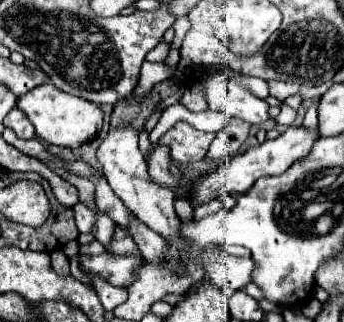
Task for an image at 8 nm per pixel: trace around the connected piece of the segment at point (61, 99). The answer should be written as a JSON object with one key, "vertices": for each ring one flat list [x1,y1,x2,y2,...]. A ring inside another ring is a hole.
{"vertices":[[44,83,26,95,22,95,16,101,16,107,22,109,32,125,36,127,36,135,52,145,68,147,68,149,78,149,80,145,92,141,102,127,102,109,82,97,74,97,70,93,58,91,52,83]]}

